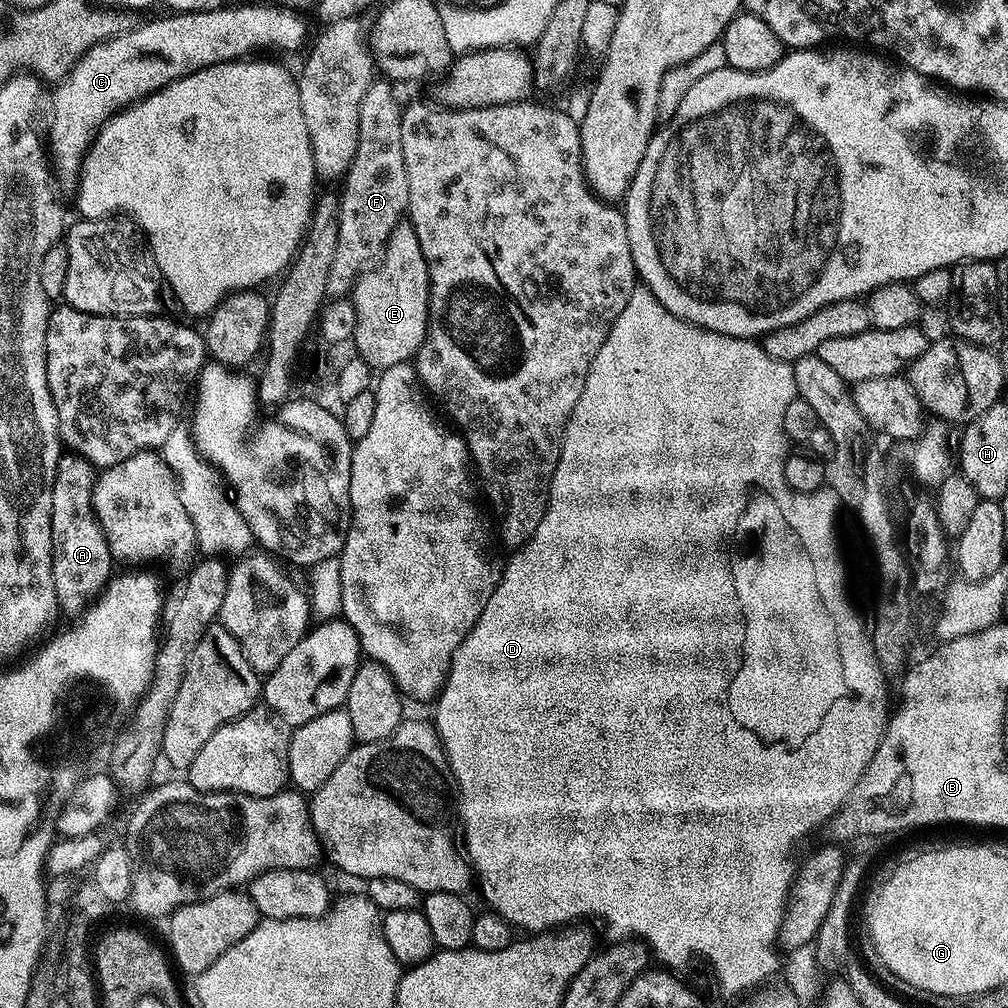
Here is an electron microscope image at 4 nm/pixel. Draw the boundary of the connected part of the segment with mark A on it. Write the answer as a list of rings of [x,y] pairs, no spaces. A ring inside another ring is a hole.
[[[77,454],[61,455],[56,473],[54,474],[54,486],[50,498],[50,530],[51,538],[51,574],[54,575],[54,588],[57,605],[64,611],[81,611],[88,601],[91,601],[108,583],[113,575],[114,557],[109,549],[108,536],[104,532],[94,508],[94,496],[96,494],[96,480],[98,469],[84,456]]]

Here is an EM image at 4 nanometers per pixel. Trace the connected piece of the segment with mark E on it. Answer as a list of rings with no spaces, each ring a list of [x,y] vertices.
[[[401,222],[392,232],[382,259],[356,281],[356,287],[350,293],[352,305],[358,314],[354,337],[355,355],[367,362],[369,368],[383,370],[407,364],[423,346],[424,339],[428,336],[428,285],[428,267],[422,246],[418,246],[418,234],[414,234],[411,223]]]

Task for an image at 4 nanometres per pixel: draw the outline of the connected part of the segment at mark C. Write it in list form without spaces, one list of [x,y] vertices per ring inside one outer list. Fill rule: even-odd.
[[[240,4],[237,8],[225,6],[212,8],[209,12],[164,14],[161,20],[152,20],[141,28],[140,25],[133,27],[132,31],[125,32],[123,36],[92,48],[72,68],[71,77],[57,87],[61,88],[56,92],[56,118],[52,122],[52,152],[55,157],[58,156],[57,167],[60,166],[64,172],[79,173],[85,152],[111,116],[135,104],[137,100],[143,100],[151,92],[165,88],[178,78],[215,64],[230,64],[234,60],[263,53],[260,52],[263,48],[269,48],[272,52],[296,52],[300,47],[303,49],[304,39],[308,36],[305,17],[299,11],[276,4]]]

